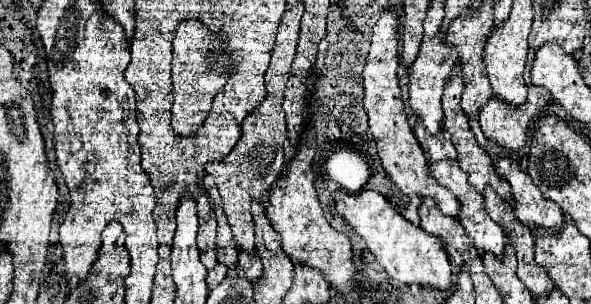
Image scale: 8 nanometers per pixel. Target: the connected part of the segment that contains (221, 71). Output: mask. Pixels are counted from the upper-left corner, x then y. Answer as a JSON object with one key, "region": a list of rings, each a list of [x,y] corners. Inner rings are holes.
{"region":[[[184,21],[178,25],[176,37],[172,41],[172,87],[174,87],[174,103],[172,103],[172,129],[180,137],[190,137],[198,133],[198,127],[208,117],[212,107],[212,99],[224,87],[228,71],[232,65],[219,52],[223,51],[223,41],[218,41],[200,21]],[[206,58],[217,58],[217,61],[207,62]]]}

